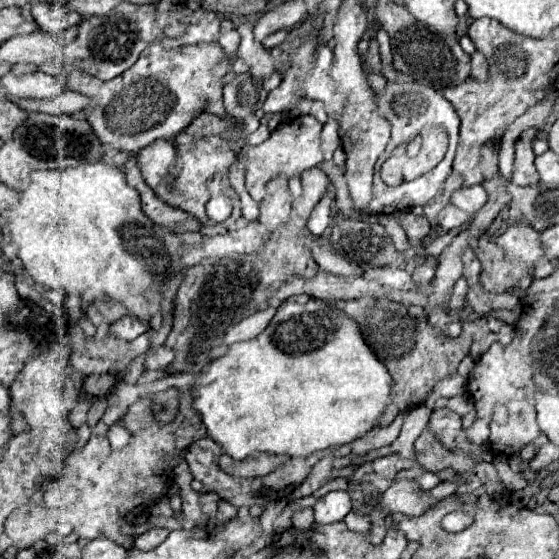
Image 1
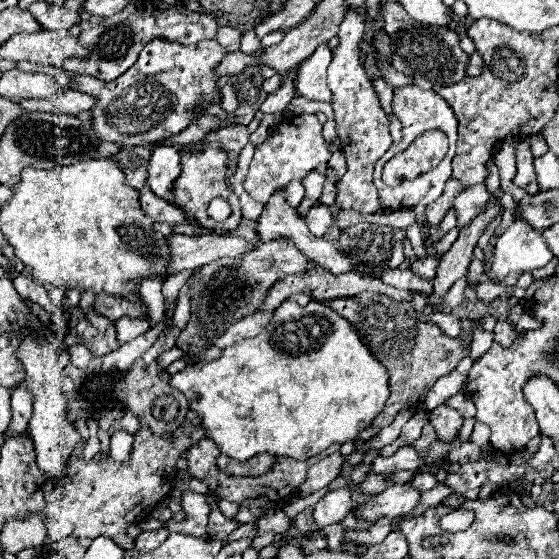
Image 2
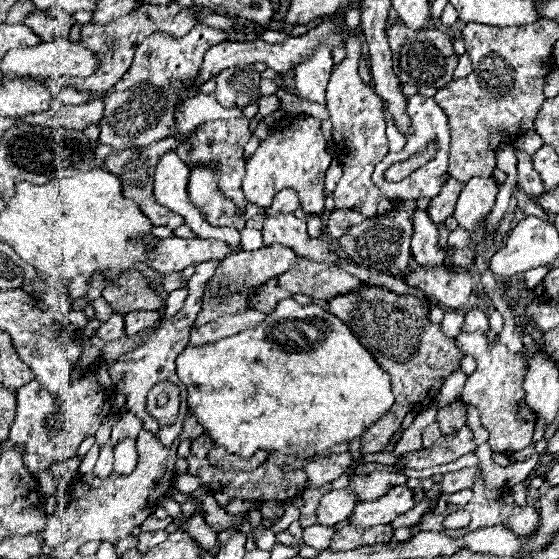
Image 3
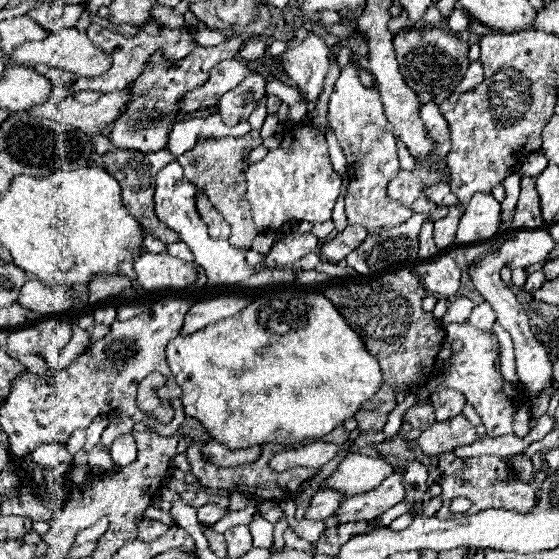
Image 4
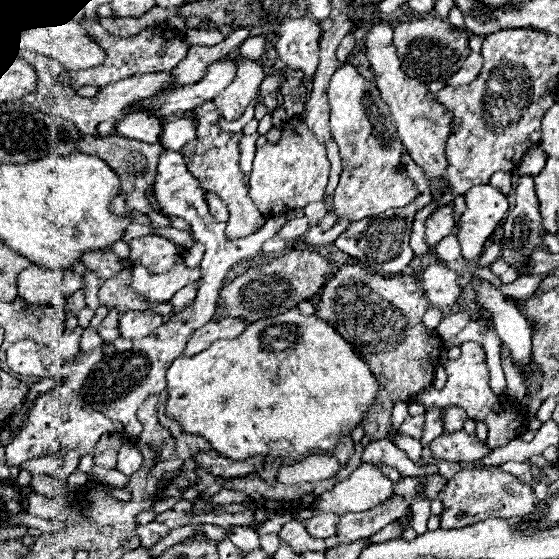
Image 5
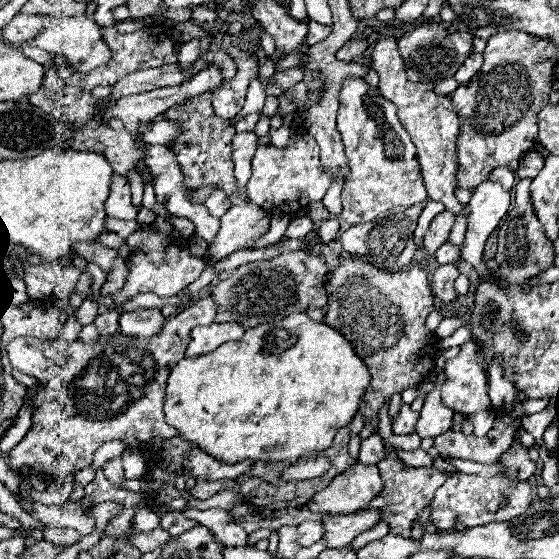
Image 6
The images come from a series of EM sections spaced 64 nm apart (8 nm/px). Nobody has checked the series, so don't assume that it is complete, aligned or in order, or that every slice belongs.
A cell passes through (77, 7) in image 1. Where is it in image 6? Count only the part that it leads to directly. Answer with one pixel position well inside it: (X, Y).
(145, 0)

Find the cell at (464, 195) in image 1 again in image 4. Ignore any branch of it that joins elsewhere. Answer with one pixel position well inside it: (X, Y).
(481, 218)

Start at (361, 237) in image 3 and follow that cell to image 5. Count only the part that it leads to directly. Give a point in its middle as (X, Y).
(382, 243)

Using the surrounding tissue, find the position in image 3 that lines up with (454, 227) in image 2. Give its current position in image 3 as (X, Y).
(457, 219)

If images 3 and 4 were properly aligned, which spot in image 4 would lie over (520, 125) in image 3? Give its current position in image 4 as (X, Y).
(528, 141)

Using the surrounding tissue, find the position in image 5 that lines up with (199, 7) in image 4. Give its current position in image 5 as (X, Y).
(200, 6)

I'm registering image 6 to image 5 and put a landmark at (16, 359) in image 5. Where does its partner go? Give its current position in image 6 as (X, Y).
(16, 356)

